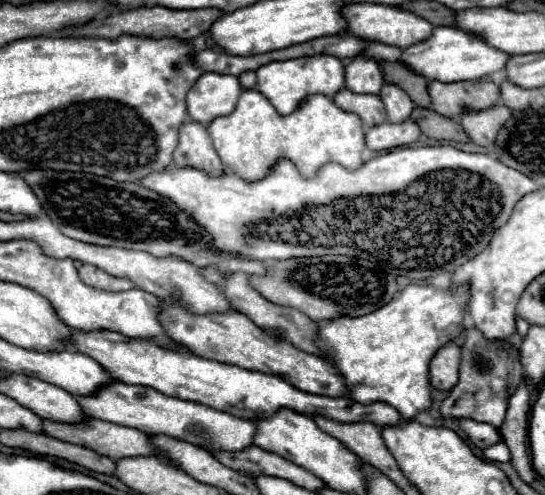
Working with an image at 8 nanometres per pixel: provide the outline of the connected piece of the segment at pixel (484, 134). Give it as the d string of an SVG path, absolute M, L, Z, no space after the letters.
M497 104L497 106L491 106L489 110L461 114L459 124L475 144L493 146L499 128L509 120L509 116L511 116L511 110L503 104Z

